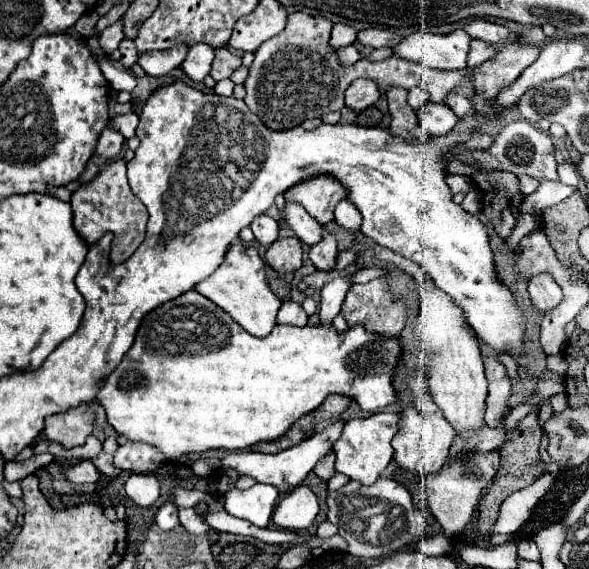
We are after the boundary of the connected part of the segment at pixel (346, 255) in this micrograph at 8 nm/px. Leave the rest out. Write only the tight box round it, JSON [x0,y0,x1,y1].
[337,249,359,269]

